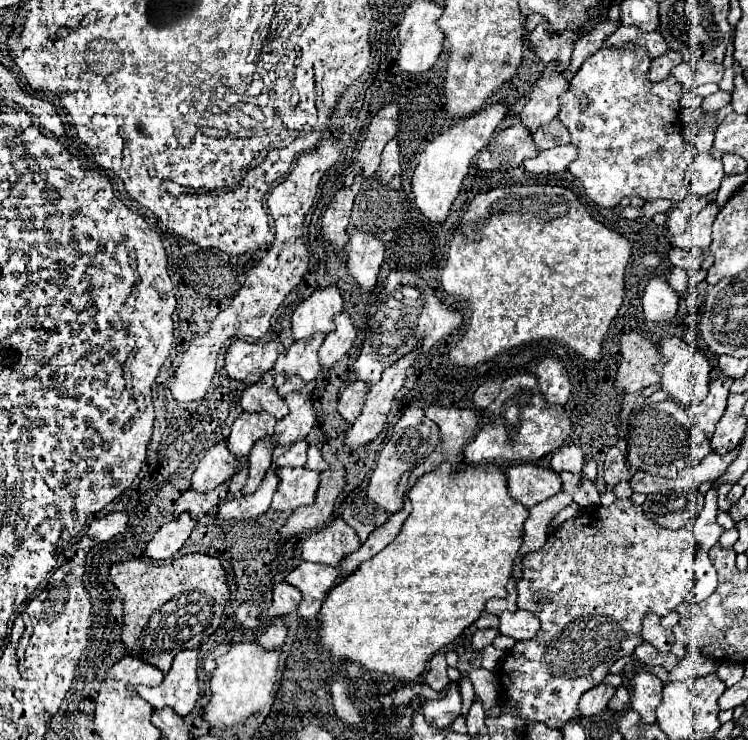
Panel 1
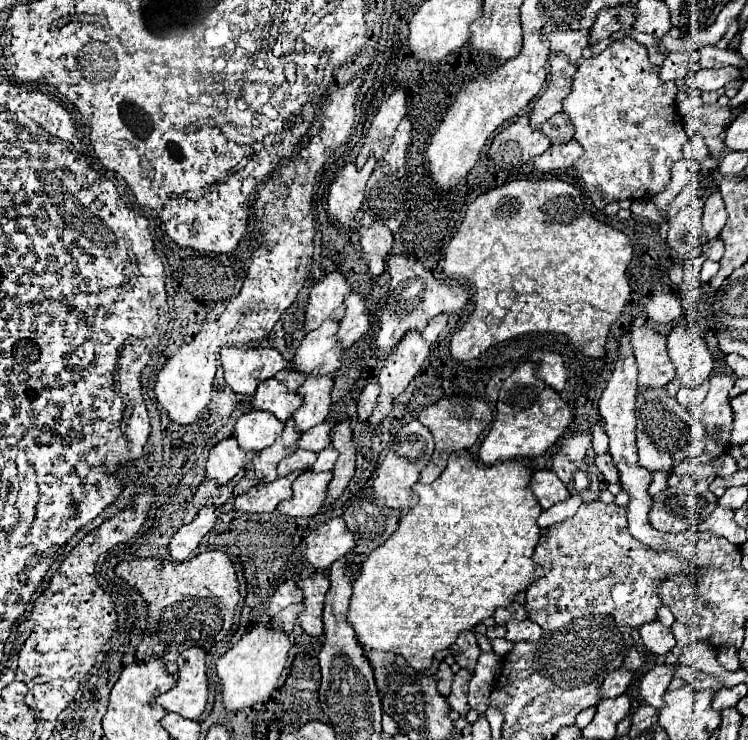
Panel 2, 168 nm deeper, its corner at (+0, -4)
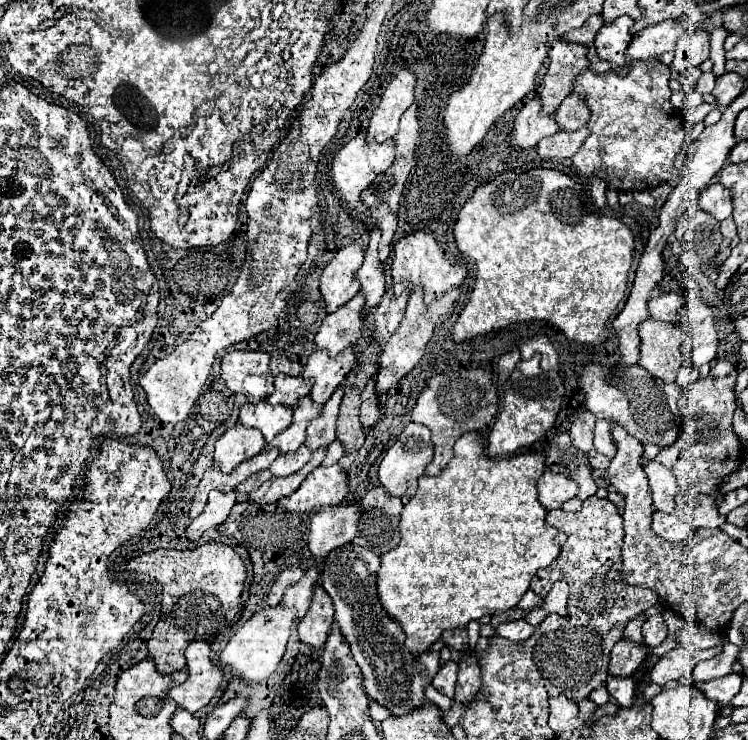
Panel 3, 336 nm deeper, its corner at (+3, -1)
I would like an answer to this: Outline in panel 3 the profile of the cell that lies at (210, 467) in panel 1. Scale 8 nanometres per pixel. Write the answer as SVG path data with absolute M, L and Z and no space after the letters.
M234 425L222 433L222 437L214 445L214 467L220 467L224 473L234 471L242 461L258 455L264 449L266 441L258 429L246 429L242 425Z

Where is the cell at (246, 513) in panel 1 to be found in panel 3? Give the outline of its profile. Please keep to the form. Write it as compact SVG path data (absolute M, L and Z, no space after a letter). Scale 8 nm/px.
M318 449L314 453L314 459L310 459L300 471L296 471L296 473L292 473L288 477L272 477L272 479L268 479L256 491L250 493L250 501L258 503L258 505L266 505L266 503L274 503L280 497L286 497L286 495L294 493L300 487L300 483L306 479L306 475L320 465L324 455L326 455L326 449Z

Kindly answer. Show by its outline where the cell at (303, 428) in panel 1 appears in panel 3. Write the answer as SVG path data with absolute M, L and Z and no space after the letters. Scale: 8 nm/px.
M348 347L338 357L328 357L326 351L314 351L308 357L308 363L304 365L302 373L306 381L314 381L314 387L308 397L316 403L328 401L336 387L344 381L346 373L352 369L354 361L354 347Z

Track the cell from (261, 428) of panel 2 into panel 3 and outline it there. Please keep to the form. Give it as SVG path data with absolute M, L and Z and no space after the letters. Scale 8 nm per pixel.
M260 401L256 405L248 403L240 407L238 423L244 427L256 427L262 431L266 443L274 439L276 433L286 429L292 421L292 411L284 409L284 405L270 405L268 401Z

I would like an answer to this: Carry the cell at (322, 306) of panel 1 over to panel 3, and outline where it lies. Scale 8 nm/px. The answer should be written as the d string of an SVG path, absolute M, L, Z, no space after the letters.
M346 245L322 269L320 275L320 301L326 313L334 313L358 293L354 273L364 261L364 251L358 245Z

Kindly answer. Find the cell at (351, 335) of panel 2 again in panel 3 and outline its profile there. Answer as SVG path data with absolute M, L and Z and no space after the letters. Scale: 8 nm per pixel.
M374 229L370 233L370 243L366 249L366 257L362 267L356 271L356 281L360 283L360 293L364 295L364 307L362 313L368 315L374 307L380 305L382 295L384 295L384 271L378 261L378 241L380 241L380 231Z

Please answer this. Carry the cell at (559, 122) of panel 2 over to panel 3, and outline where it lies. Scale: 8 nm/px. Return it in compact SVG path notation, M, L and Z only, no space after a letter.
M572 93L562 101L562 105L554 113L554 121L558 123L560 131L582 129L588 119L590 119L590 113L586 105L582 105L582 101L578 101L578 97L574 97Z

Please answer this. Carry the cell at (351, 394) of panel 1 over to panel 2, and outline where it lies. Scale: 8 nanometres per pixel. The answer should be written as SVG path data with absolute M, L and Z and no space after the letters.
M369 382L363 386L361 390L361 396L357 400L357 420L359 422L367 422L367 418L371 416L373 408L375 408L375 402L377 402L377 396L379 396L379 384L377 382Z

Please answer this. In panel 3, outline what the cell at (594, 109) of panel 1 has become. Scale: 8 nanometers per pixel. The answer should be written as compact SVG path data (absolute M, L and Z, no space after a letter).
M618 17L612 23L606 23L594 39L596 53L600 61L608 61L618 67L626 67L626 75L618 75L616 71L606 71L606 73L596 73L590 67L582 69L574 81L572 93L580 95L584 105L590 109L590 121L586 123L590 135L578 149L578 153L572 157L572 163L578 167L578 171L592 179L602 179L610 191L650 191L662 183L668 183L676 177L674 169L674 157L682 151L682 143L686 139L686 127L684 127L684 115L670 103L670 69L656 59L648 61L626 61L626 47L632 39L630 27L634 21L630 17Z

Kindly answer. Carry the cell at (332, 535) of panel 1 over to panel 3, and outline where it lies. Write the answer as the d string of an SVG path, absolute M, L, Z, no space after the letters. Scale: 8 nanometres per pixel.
M336 505L318 511L310 521L308 549L314 557L324 557L332 549L350 543L356 535L360 511L354 505Z

